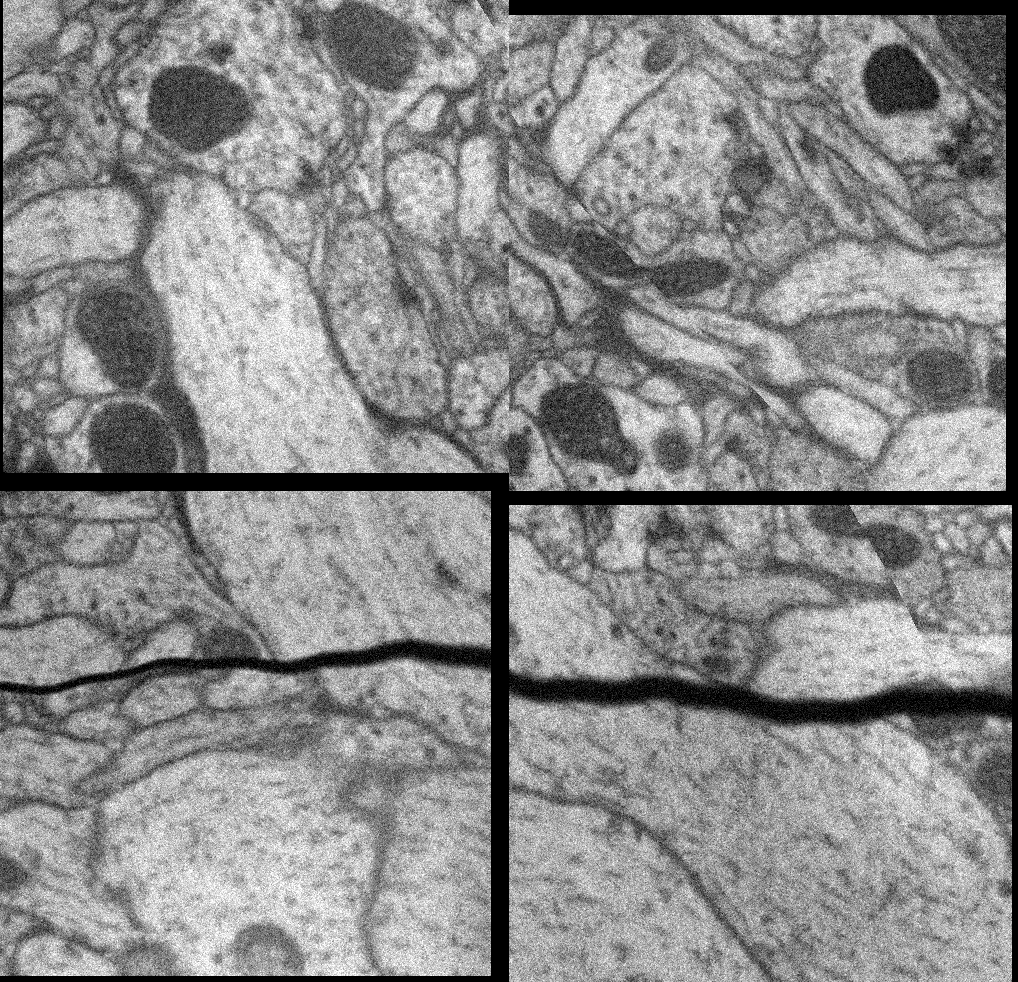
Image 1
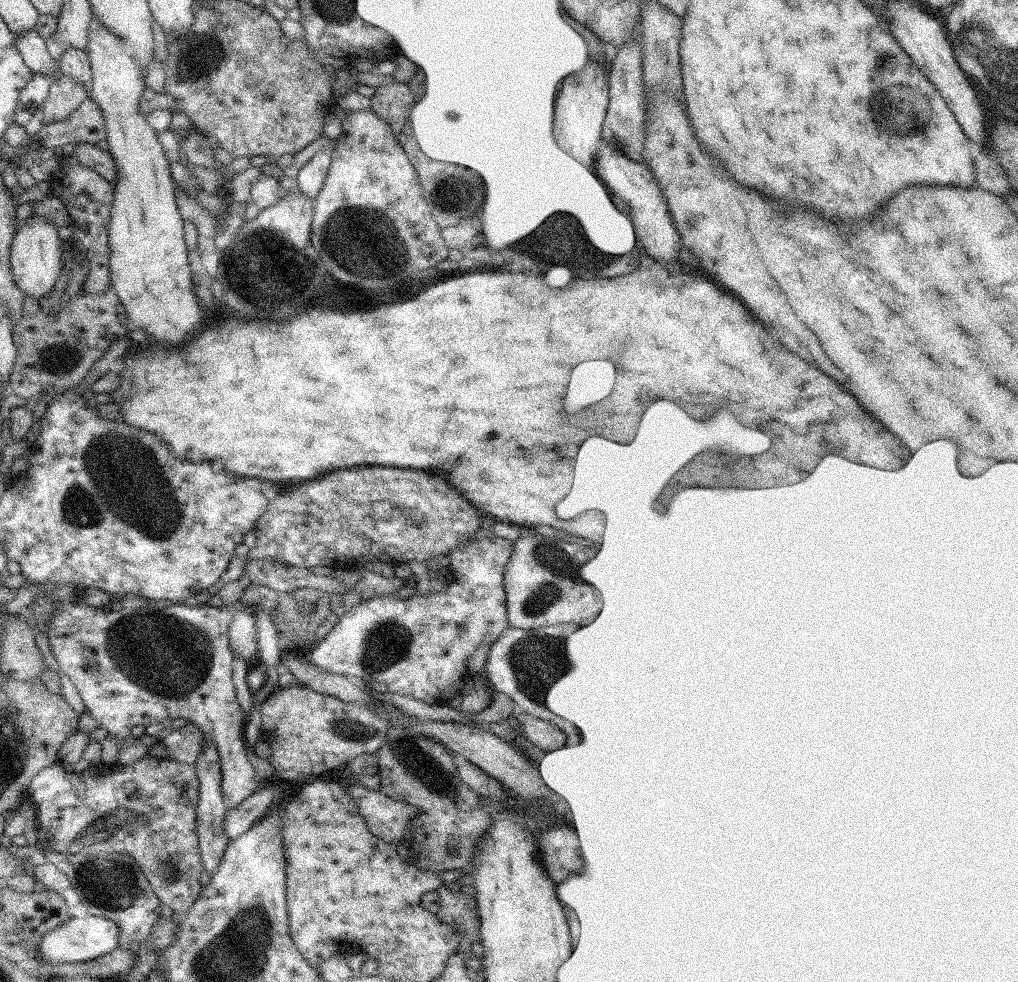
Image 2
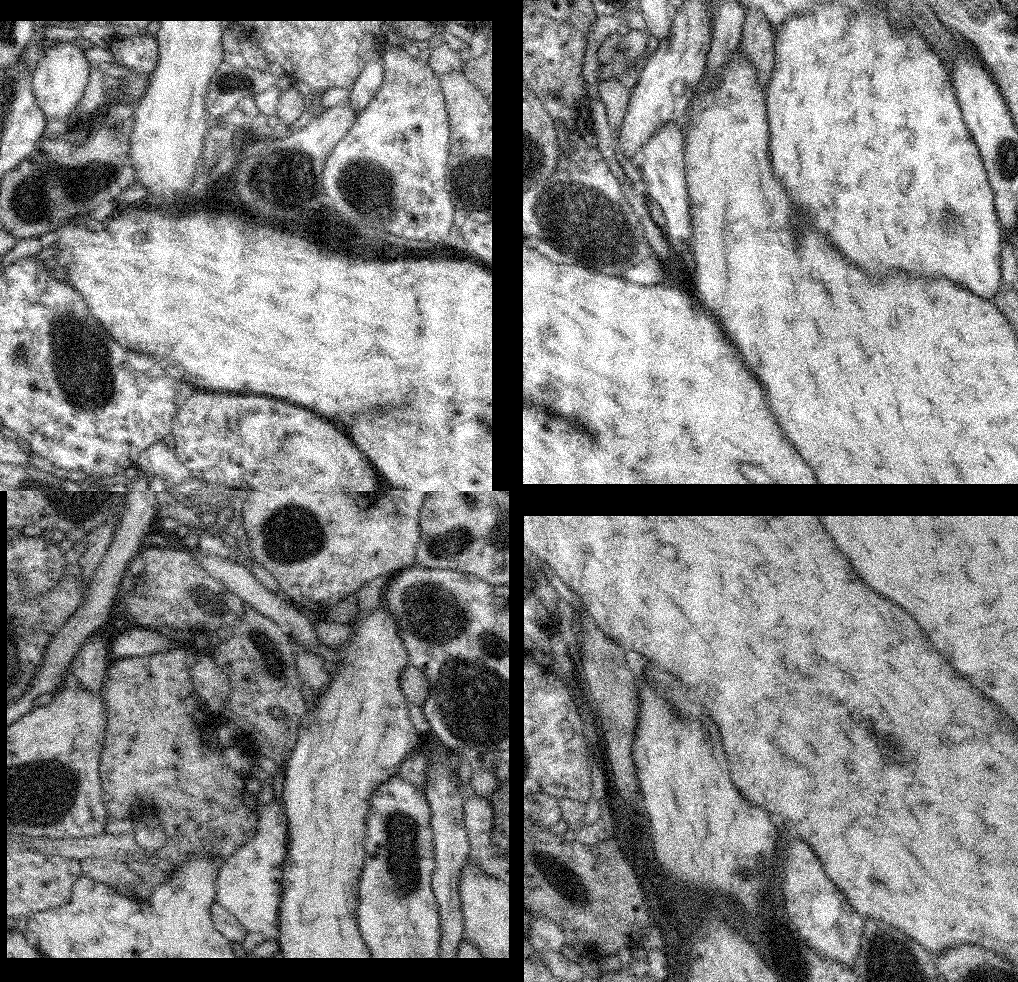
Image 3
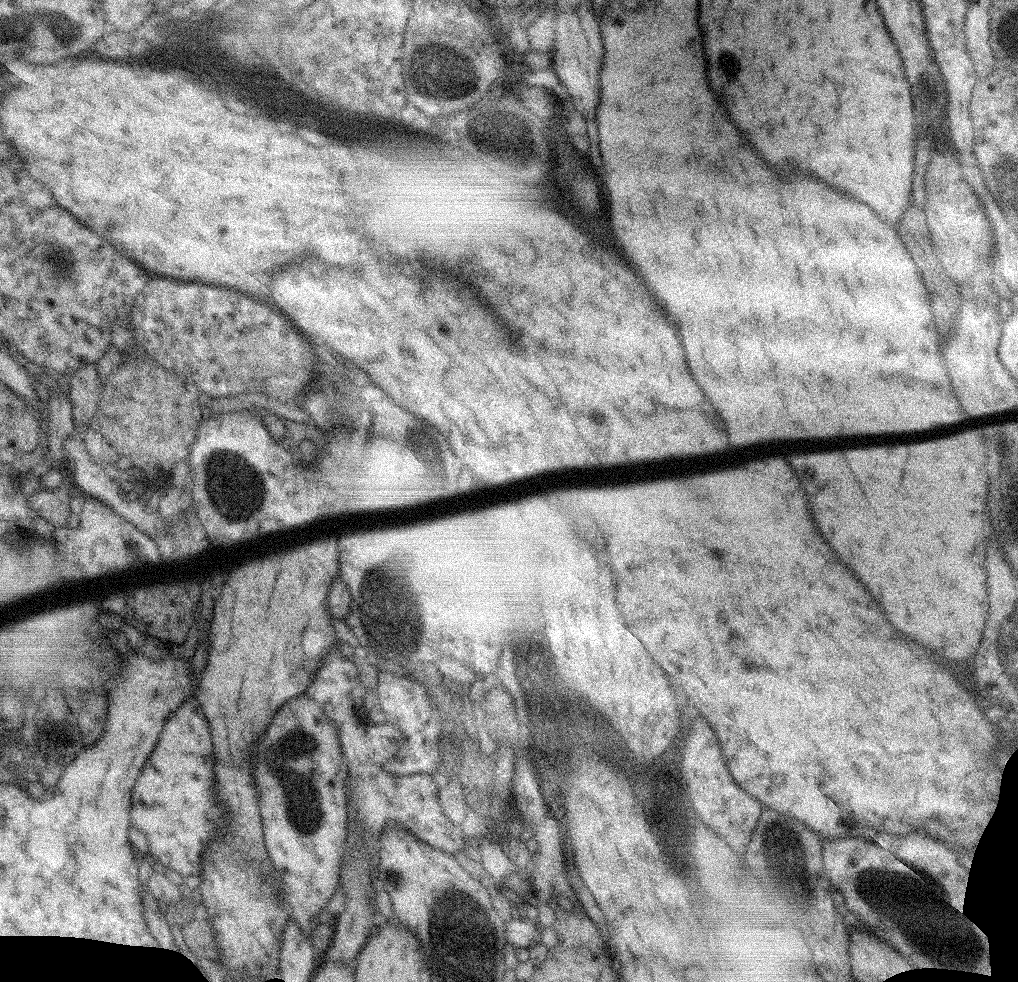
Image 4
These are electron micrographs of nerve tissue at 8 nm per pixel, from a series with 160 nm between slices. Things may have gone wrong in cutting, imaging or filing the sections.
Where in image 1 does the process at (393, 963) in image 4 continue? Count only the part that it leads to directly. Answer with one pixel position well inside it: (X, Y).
(947, 459)

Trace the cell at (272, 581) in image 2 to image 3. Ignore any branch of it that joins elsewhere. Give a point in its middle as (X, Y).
(158, 460)

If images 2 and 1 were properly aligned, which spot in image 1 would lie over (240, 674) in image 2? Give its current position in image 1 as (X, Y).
(438, 106)

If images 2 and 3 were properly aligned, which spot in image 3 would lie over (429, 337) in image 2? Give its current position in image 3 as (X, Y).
(403, 306)

